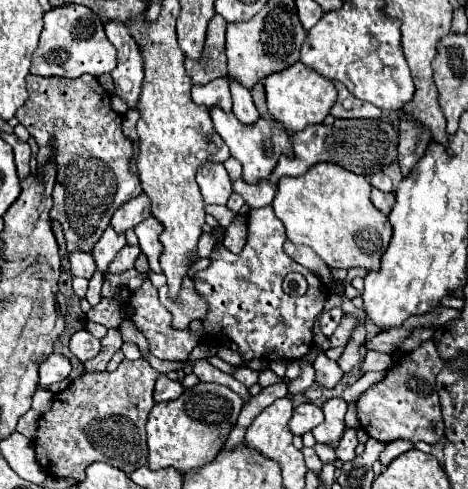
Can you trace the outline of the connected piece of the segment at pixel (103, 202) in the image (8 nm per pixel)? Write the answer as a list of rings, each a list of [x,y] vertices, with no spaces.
[[[28,75],[26,89],[28,99],[16,111],[16,119],[40,147],[38,165],[46,165],[54,149],[54,163],[58,167],[50,217],[60,221],[70,253],[72,249],[92,251],[100,233],[110,225],[112,213],[124,201],[142,193],[138,177],[128,169],[134,149],[122,133],[122,117],[110,107],[110,93],[92,75],[76,79]]]

